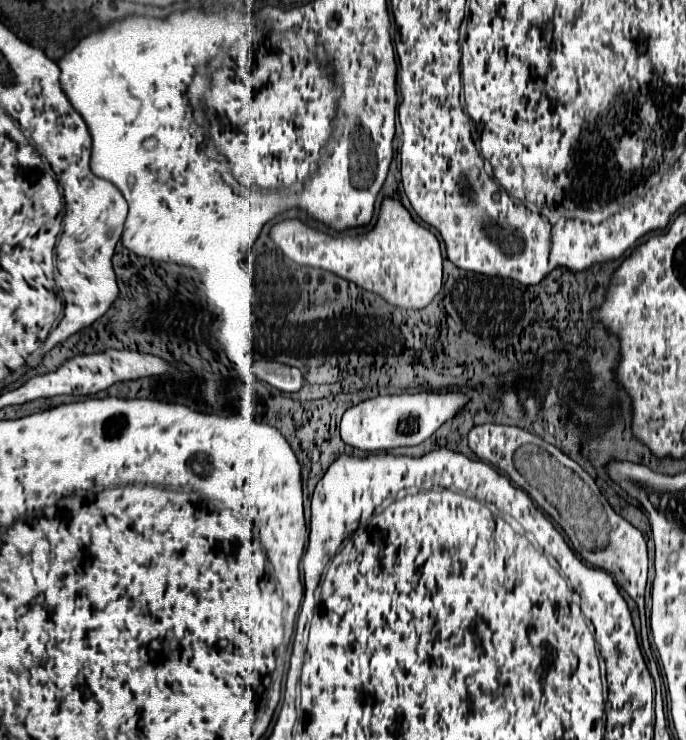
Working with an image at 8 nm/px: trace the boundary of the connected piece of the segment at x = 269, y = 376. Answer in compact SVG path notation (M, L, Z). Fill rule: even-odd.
M255 362L253 372L259 380L271 384L283 392L299 392L305 386L305 378L299 368L291 368L279 362Z

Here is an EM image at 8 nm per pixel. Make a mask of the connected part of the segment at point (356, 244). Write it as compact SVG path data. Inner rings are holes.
M385 198L383 200L377 226L369 234L363 234L363 236L327 234L327 232L313 230L305 222L285 220L285 222L273 226L271 238L283 250L283 254L287 258L291 258L293 262L303 264L303 266L313 266L313 268L329 270L329 272L333 272L333 274L337 274L337 276L357 284L359 288L381 296L385 302L389 302L393 306L399 306L399 308L425 308L439 294L441 284L443 284L441 282L443 258L441 258L439 240L435 238L435 234L431 230L419 226L411 218L411 214L403 208L403 204L399 200L393 200L393 198Z

